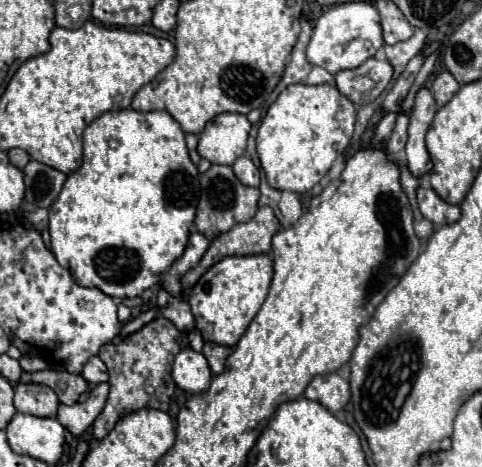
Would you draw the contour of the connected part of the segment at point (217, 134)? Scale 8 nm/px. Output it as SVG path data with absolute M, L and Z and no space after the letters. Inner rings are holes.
M221 113L199 133L197 153L209 163L231 165L245 153L251 123L241 113Z

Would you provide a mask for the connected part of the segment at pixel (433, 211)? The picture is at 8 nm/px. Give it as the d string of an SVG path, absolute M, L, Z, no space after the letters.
M419 187L417 191L417 205L419 211L425 219L433 221L435 225L445 225L445 223L455 223L461 215L459 205L451 205L443 201L431 187Z

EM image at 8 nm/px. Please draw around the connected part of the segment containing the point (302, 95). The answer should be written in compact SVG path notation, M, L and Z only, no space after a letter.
M329 83L291 85L269 107L257 133L257 153L273 189L305 193L313 189L341 151L347 149L355 125L355 105Z

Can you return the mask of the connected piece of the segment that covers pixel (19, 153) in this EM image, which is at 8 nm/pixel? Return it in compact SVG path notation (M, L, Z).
M11 149L11 151L9 151L9 159L11 159L11 163L13 163L15 167L19 167L19 169L23 169L23 167L29 163L29 155L27 155L23 149Z

